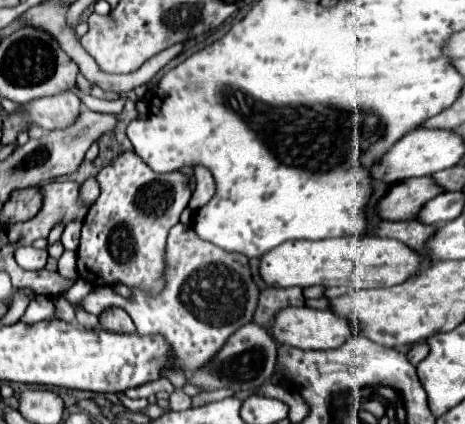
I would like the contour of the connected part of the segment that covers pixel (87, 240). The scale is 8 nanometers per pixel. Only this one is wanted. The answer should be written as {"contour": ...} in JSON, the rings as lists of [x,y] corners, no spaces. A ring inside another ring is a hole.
{"contour":[[[122,152],[108,166],[104,166],[96,178],[100,182],[102,194],[90,206],[84,218],[80,246],[76,250],[78,278],[86,280],[92,286],[126,284],[128,288],[140,288],[150,296],[160,294],[160,290],[164,290],[164,270],[166,270],[164,250],[168,230],[174,224],[178,224],[180,214],[188,206],[188,200],[192,196],[188,188],[188,176],[184,176],[182,172],[158,174],[146,162],[142,162],[142,158],[136,152]]]}

